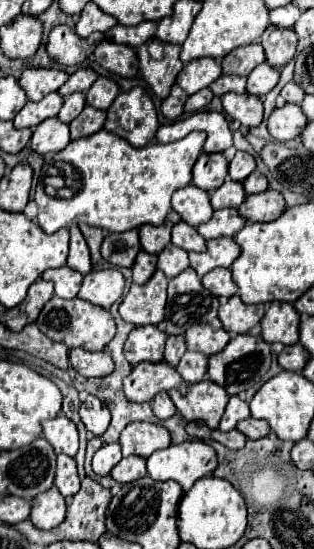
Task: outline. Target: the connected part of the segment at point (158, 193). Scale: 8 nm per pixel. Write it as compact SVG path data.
M106 129L90 137L70 141L66 149L52 157L54 163L64 169L66 185L52 191L46 189L44 175L38 179L34 191L34 201L38 203L38 225L46 233L66 227L72 219L116 233L130 231L146 223L162 225L166 215L172 211L172 193L192 181L192 167L202 153L204 141L204 131L192 131L186 139L168 145L150 143L136 149L126 139Z

